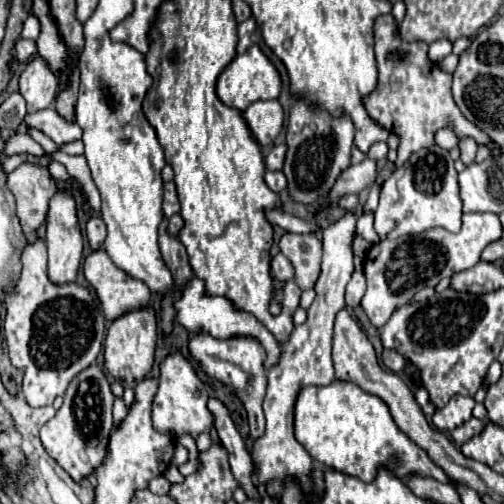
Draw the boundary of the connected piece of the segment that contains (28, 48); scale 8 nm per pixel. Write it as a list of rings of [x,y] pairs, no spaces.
[[[24,38],[16,40],[14,54],[16,54],[18,62],[28,62],[28,58],[32,58],[36,52],[38,52],[38,48],[36,48],[34,40],[24,40]]]

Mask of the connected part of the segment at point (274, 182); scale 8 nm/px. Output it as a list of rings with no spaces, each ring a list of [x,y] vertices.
[[[265,170],[264,179],[266,184],[270,184],[272,192],[284,192],[286,190],[286,176],[282,171]]]

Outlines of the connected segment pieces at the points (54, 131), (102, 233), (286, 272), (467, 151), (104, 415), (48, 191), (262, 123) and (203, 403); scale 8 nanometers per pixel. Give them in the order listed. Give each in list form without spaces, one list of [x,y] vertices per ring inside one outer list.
[[[54,106],[40,110],[36,114],[28,114],[24,118],[24,122],[28,126],[34,126],[38,130],[42,130],[46,136],[50,136],[56,144],[66,144],[66,142],[74,142],[82,138],[82,128],[76,122],[68,122],[64,120]]]
[[[90,216],[88,224],[86,224],[86,236],[90,242],[90,250],[100,250],[106,238],[106,228],[100,216]]]
[[[276,254],[272,258],[272,274],[280,282],[288,282],[294,276],[294,268],[292,268],[290,260],[284,254]]]
[[[462,138],[460,142],[458,142],[458,148],[460,148],[460,160],[464,162],[464,164],[470,164],[470,162],[474,162],[474,156],[476,156],[476,142],[472,140],[472,138]]]
[[[90,366],[72,384],[64,394],[64,404],[52,420],[48,420],[40,430],[40,440],[50,458],[54,458],[74,482],[82,482],[92,476],[94,470],[102,464],[108,454],[108,440],[114,428],[112,424],[112,404],[114,394],[104,372],[98,366]]]
[[[24,162],[8,174],[6,186],[16,198],[16,214],[24,234],[34,236],[46,222],[50,198],[58,192],[56,180],[46,166]]]
[[[260,100],[260,102],[252,102],[244,110],[244,118],[246,118],[254,138],[262,146],[270,146],[282,132],[284,110],[278,100]]]
[[[180,352],[170,354],[160,364],[160,386],[158,386],[158,394],[154,398],[152,420],[154,420],[154,428],[158,432],[170,434],[174,438],[184,436],[184,434],[198,438],[202,432],[210,432],[210,428],[214,426],[214,416],[208,410],[206,386],[200,382],[200,378],[196,376],[196,370]]]

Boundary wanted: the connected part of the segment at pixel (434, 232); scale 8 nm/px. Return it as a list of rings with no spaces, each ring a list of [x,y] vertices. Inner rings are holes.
[[[464,214],[462,230],[452,234],[444,228],[430,228],[414,236],[400,236],[394,240],[380,240],[374,244],[364,260],[364,276],[368,280],[362,308],[376,328],[382,328],[388,316],[400,304],[408,302],[424,286],[436,286],[444,276],[472,268],[480,262],[482,250],[502,236],[502,226],[496,214]]]

